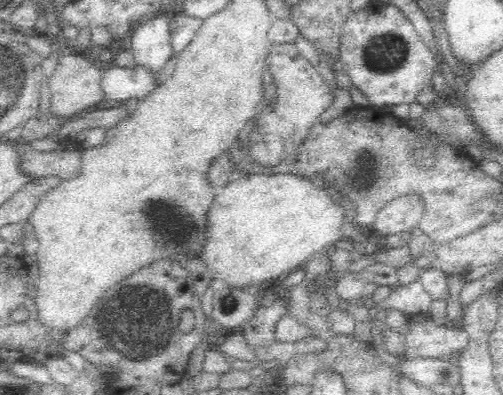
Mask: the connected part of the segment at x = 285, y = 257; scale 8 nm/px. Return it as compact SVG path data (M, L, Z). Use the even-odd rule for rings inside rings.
M251 175L235 183L229 183L221 195L217 195L207 211L205 241L201 245L199 261L201 274L215 286L229 289L245 289L265 283L279 282L286 275L305 265L307 259L323 245L333 248L344 239L341 232L343 209L337 209L325 193L319 193L309 181L299 181L287 175Z

